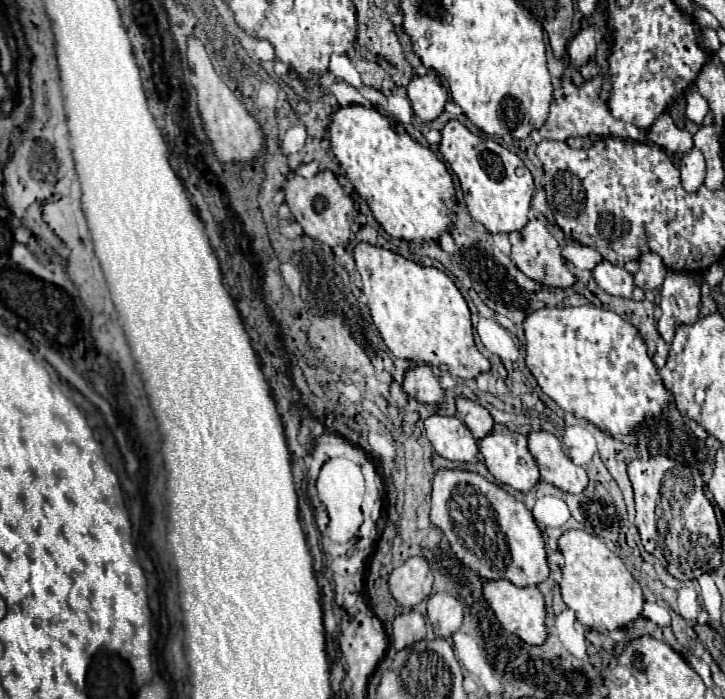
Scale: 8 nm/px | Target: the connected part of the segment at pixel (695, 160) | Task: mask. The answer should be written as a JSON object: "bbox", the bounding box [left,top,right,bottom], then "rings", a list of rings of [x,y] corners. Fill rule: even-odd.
{"bbox":[680,150,706,192],"rings":[[[692,150],[682,156],[680,160],[680,174],[682,174],[682,186],[686,192],[696,192],[704,184],[706,174],[706,162],[700,150]]]}

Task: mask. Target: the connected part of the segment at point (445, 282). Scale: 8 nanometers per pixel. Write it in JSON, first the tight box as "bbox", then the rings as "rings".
{"bbox":[354,242,490,380],"rings":[[[368,242],[356,244],[354,260],[372,322],[396,358],[438,366],[442,372],[450,372],[464,380],[490,370],[488,358],[484,358],[474,344],[468,304],[442,270],[422,266]]]}

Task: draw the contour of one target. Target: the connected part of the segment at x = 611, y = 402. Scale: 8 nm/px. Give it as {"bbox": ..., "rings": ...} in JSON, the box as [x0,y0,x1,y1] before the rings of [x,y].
{"bbox":[524,306,670,436],"rings":[[[568,306],[568,308],[540,308],[528,314],[524,320],[526,336],[526,368],[536,378],[538,386],[550,396],[562,410],[576,414],[592,422],[598,428],[610,430],[614,436],[630,436],[648,416],[664,412],[664,404],[670,404],[670,392],[664,386],[658,368],[646,352],[646,344],[638,338],[632,324],[622,320],[616,312],[602,310],[596,306]]]}

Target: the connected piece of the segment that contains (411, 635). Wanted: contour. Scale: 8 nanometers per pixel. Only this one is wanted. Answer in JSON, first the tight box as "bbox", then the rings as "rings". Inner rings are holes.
{"bbox":[392,610,426,650],"rings":[[[410,610],[410,612],[398,614],[394,618],[392,630],[394,630],[394,648],[402,650],[402,648],[426,638],[426,620],[420,612]]]}

